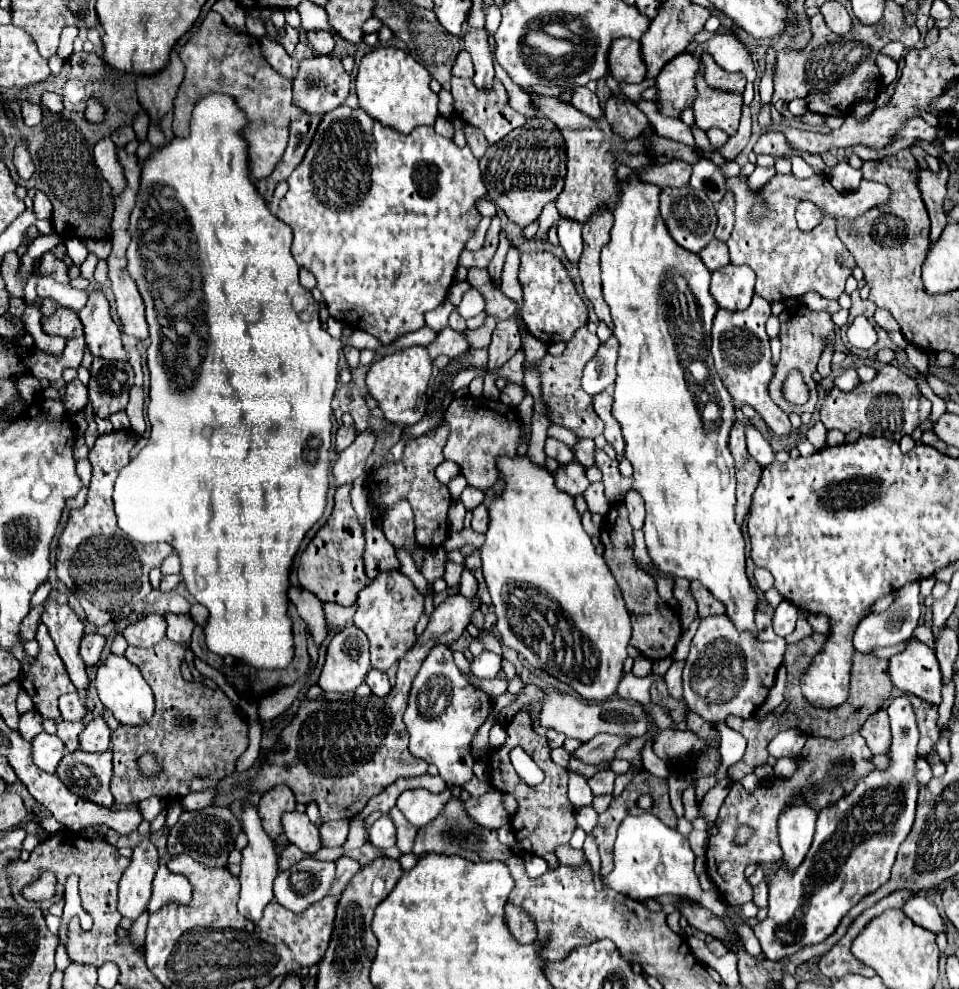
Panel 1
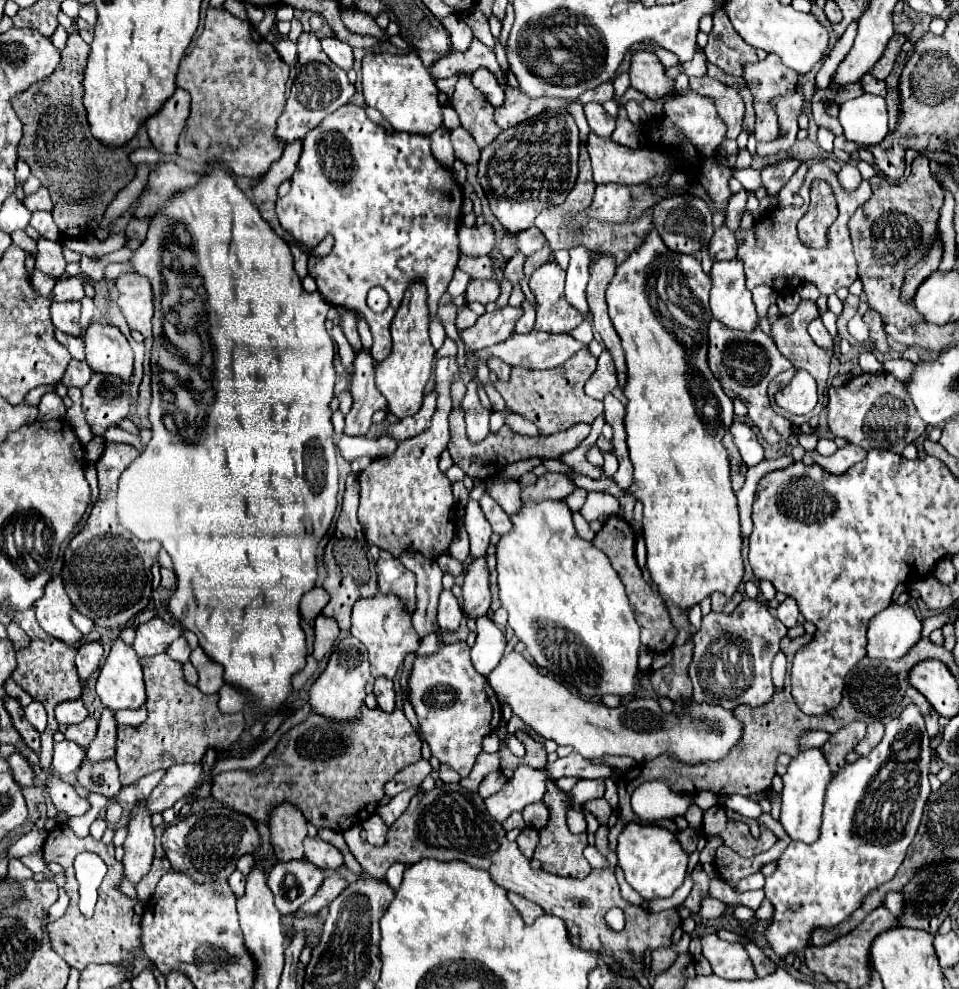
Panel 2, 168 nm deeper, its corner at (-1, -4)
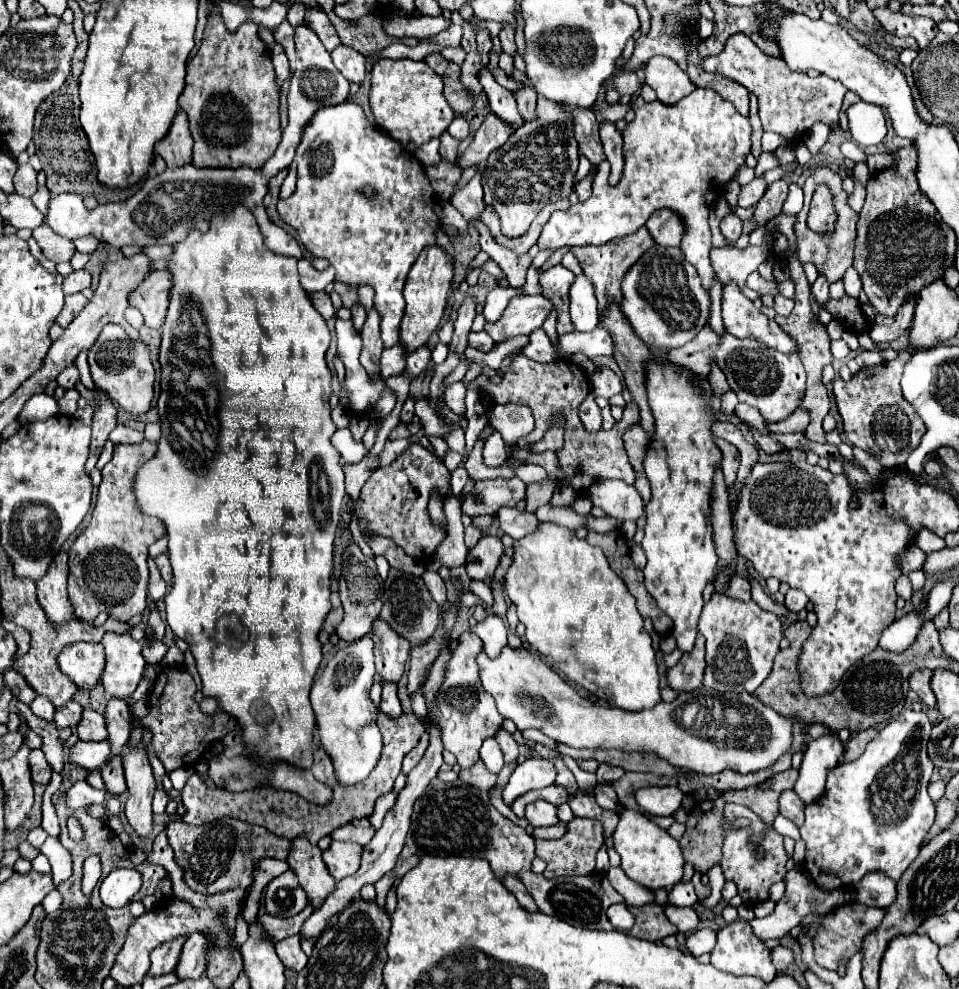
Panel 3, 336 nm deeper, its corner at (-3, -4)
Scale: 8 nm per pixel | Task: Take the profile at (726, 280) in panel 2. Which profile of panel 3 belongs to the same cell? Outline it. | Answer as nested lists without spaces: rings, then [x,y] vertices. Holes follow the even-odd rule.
[[[733,282],[723,288],[723,324],[725,330],[737,338],[755,338],[785,354],[797,352],[797,342],[783,332],[775,320],[761,314]]]

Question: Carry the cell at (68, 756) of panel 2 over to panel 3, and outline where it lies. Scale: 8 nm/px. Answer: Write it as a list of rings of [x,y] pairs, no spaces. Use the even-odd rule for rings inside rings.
[[[79,740],[71,750],[71,762],[89,772],[95,772],[103,764],[107,764],[109,756],[111,756],[111,744],[107,740],[101,740],[101,742]]]

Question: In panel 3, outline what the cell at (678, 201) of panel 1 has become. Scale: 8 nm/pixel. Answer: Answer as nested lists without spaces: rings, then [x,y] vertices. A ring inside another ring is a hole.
[[[657,210],[647,220],[647,230],[659,246],[679,246],[683,236],[683,224],[671,210]]]

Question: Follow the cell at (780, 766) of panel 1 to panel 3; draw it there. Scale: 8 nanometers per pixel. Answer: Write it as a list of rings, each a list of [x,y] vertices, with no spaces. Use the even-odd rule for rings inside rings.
[[[835,732],[809,742],[795,782],[795,792],[803,802],[811,804],[825,792],[825,778],[839,764],[843,750],[843,742]]]

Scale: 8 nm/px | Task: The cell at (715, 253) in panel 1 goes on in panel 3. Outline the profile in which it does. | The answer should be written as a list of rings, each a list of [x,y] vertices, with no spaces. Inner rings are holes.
[[[727,214],[723,220],[721,220],[721,234],[731,242],[731,244],[735,244],[737,242],[737,238],[741,236],[741,232],[743,232],[743,222],[739,220],[739,216],[737,214]]]

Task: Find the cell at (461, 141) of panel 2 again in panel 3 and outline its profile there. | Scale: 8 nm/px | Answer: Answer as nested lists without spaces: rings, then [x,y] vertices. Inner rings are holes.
[[[445,132],[439,140],[441,140],[441,146],[439,146],[441,158],[447,160],[447,162],[455,162],[455,160],[457,160],[457,148],[459,148],[459,142],[457,142],[453,136],[449,136],[447,132]]]

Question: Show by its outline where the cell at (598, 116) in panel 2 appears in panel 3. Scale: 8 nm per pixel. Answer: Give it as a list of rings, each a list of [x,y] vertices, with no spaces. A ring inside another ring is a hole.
[[[611,122],[601,124],[601,142],[603,142],[603,148],[605,148],[605,156],[611,164],[609,184],[617,186],[619,180],[621,180],[621,174],[623,174],[625,160],[623,160],[623,152],[621,152],[623,138],[621,138],[621,132],[615,128],[615,124],[611,124]]]

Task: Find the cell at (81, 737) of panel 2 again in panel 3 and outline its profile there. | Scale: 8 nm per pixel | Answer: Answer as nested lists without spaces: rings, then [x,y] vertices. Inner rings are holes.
[[[85,710],[83,718],[77,726],[77,734],[81,740],[105,740],[107,738],[107,726],[103,714],[95,710]]]

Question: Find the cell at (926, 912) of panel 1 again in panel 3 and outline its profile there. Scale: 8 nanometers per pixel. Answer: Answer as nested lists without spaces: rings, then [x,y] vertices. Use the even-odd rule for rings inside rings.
[[[879,870],[869,872],[849,892],[855,902],[877,906],[877,908],[887,908],[887,904],[895,900],[895,880],[891,880],[887,874]]]

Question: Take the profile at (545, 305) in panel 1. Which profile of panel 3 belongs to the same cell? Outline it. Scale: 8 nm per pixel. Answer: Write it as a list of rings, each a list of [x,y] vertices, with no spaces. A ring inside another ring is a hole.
[[[561,264],[549,268],[547,272],[541,274],[543,294],[549,296],[549,300],[555,304],[555,310],[559,314],[559,318],[557,318],[559,334],[573,332],[573,324],[569,318],[569,288],[573,282],[575,282],[575,274]]]

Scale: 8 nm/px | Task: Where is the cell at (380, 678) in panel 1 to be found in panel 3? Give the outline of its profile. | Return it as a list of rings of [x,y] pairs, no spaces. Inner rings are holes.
[[[383,682],[383,698],[379,704],[379,710],[391,718],[397,718],[403,714],[401,702],[397,698],[397,684],[393,682]]]

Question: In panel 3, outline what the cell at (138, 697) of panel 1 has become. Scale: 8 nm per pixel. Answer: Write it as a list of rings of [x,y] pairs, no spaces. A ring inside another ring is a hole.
[[[107,632],[101,640],[107,656],[107,664],[101,676],[105,692],[109,696],[129,698],[145,668],[145,658],[141,654],[141,644],[131,638],[131,634]]]

